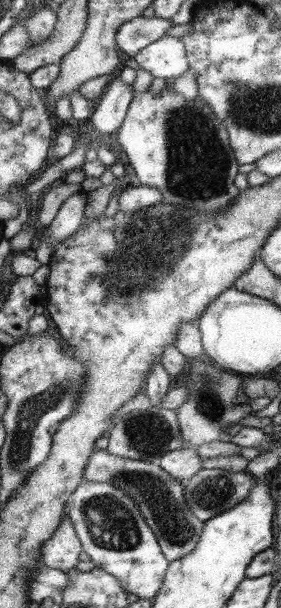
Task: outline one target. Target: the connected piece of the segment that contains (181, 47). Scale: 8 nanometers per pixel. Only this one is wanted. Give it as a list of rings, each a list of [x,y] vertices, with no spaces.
[[[168,34],[140,49],[133,58],[142,69],[152,73],[152,77],[160,79],[182,77],[189,69],[186,45],[182,39]]]

